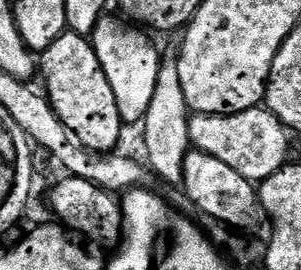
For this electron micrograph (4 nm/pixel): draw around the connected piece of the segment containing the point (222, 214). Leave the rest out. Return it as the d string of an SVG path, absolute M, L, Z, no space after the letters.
M196 149L190 150L183 165L183 190L194 208L201 215L210 215L234 229L253 227L257 218L262 218L259 191L250 180L244 179L231 165L219 161L219 157L211 157Z

